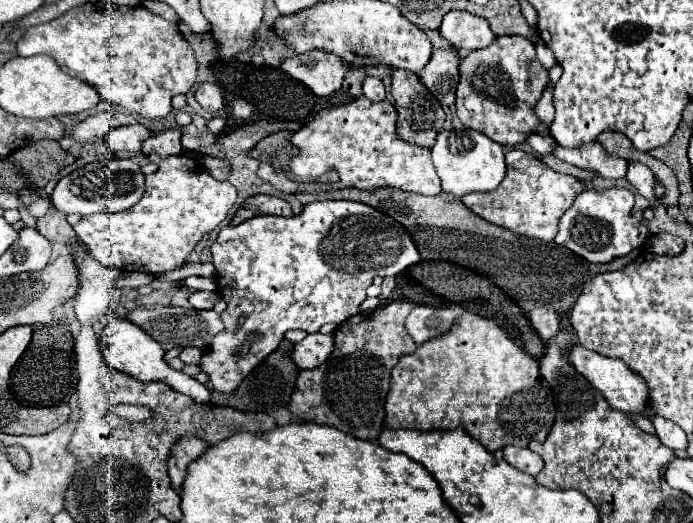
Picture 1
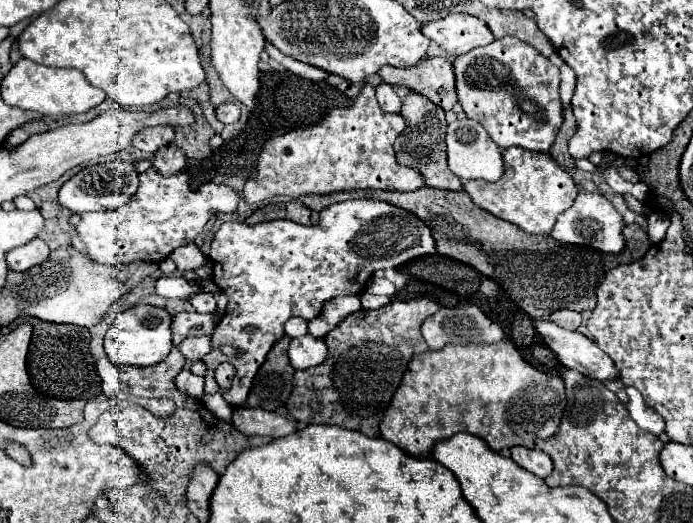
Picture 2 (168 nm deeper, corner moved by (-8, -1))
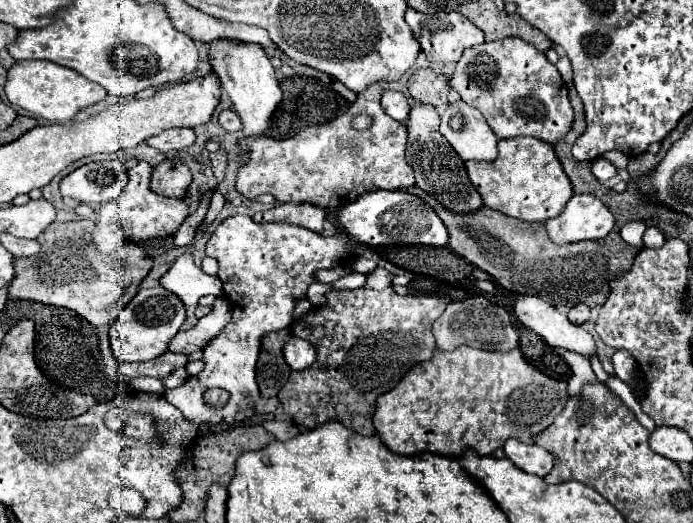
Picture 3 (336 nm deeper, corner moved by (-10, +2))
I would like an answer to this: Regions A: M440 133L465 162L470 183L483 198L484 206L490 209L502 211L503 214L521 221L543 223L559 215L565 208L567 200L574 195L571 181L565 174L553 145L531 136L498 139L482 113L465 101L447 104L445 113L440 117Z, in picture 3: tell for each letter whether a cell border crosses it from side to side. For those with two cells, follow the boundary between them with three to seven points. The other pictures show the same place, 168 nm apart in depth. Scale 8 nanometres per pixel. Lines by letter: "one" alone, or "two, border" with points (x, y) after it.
A: two, border (500, 139), (497, 142), (496, 156), (492, 160), (469, 159), (465, 162)

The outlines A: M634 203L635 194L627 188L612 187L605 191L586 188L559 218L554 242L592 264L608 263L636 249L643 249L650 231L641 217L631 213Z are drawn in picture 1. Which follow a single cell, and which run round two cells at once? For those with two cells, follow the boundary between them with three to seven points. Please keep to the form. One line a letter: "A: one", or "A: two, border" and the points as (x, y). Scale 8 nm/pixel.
A: one

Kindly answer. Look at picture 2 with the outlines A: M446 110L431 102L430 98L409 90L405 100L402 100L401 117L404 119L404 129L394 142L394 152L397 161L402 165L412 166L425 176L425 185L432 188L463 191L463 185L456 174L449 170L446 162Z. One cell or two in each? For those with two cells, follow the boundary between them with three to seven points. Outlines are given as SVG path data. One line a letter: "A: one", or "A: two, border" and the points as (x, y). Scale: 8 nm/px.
A: one

